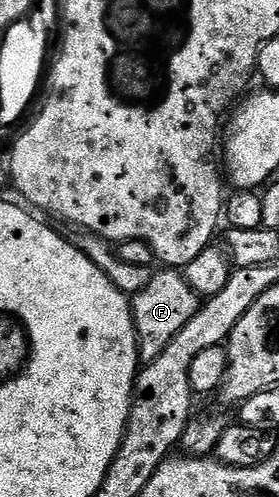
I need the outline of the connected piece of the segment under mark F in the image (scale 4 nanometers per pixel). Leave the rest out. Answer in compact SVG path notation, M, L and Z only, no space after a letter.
M162 268L154 273L148 288L133 295L132 309L134 327L138 333L138 357L143 363L156 360L168 344L172 344L172 336L196 316L200 299L196 291L188 284L185 273L178 268Z

